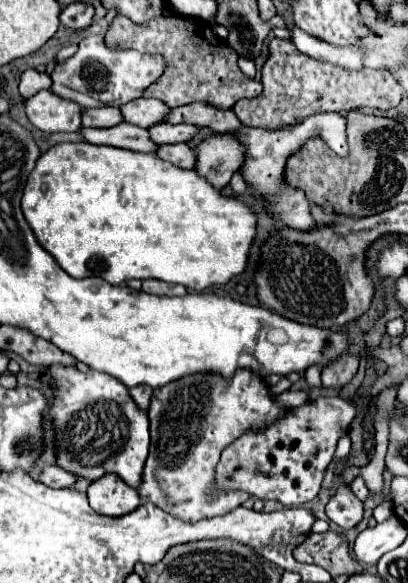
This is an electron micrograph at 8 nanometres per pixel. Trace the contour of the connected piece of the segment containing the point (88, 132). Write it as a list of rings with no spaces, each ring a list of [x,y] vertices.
[[[128,122],[116,124],[116,128],[80,128],[82,138],[90,144],[106,144],[134,152],[154,152],[156,144],[148,140],[148,132]]]

